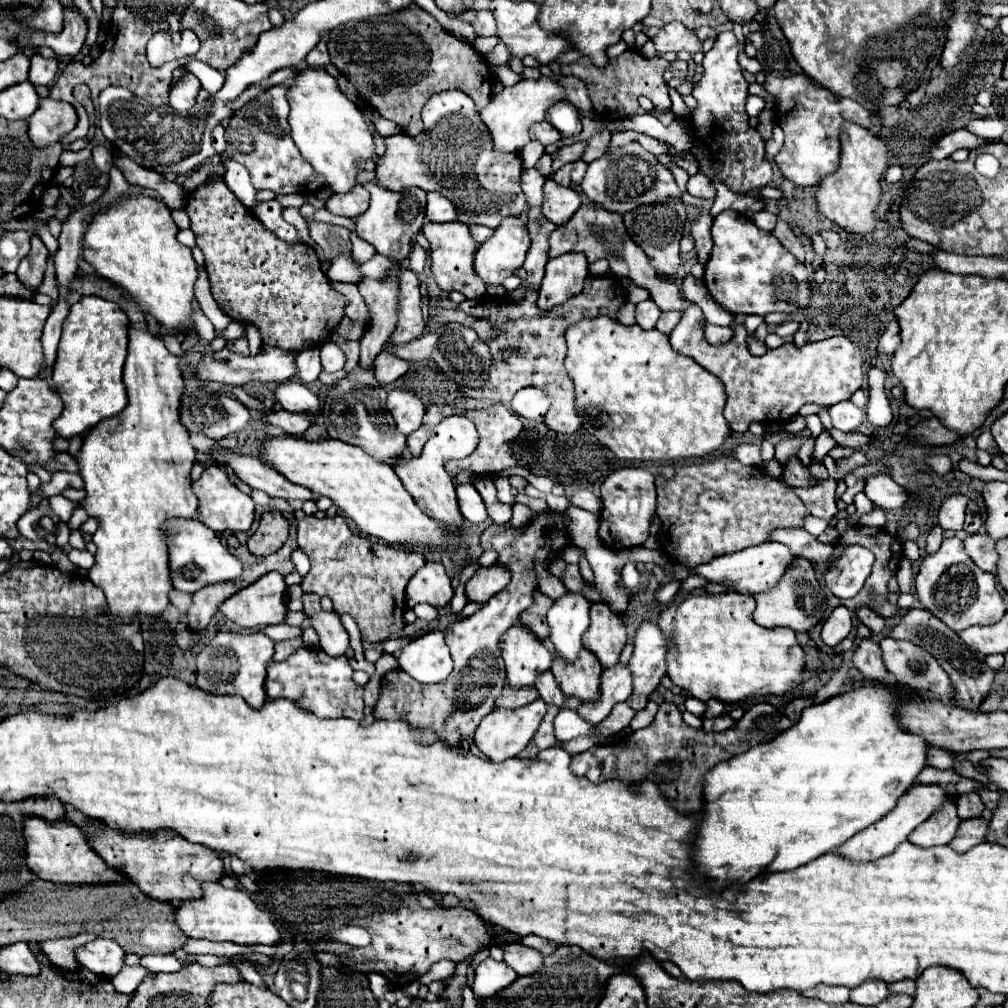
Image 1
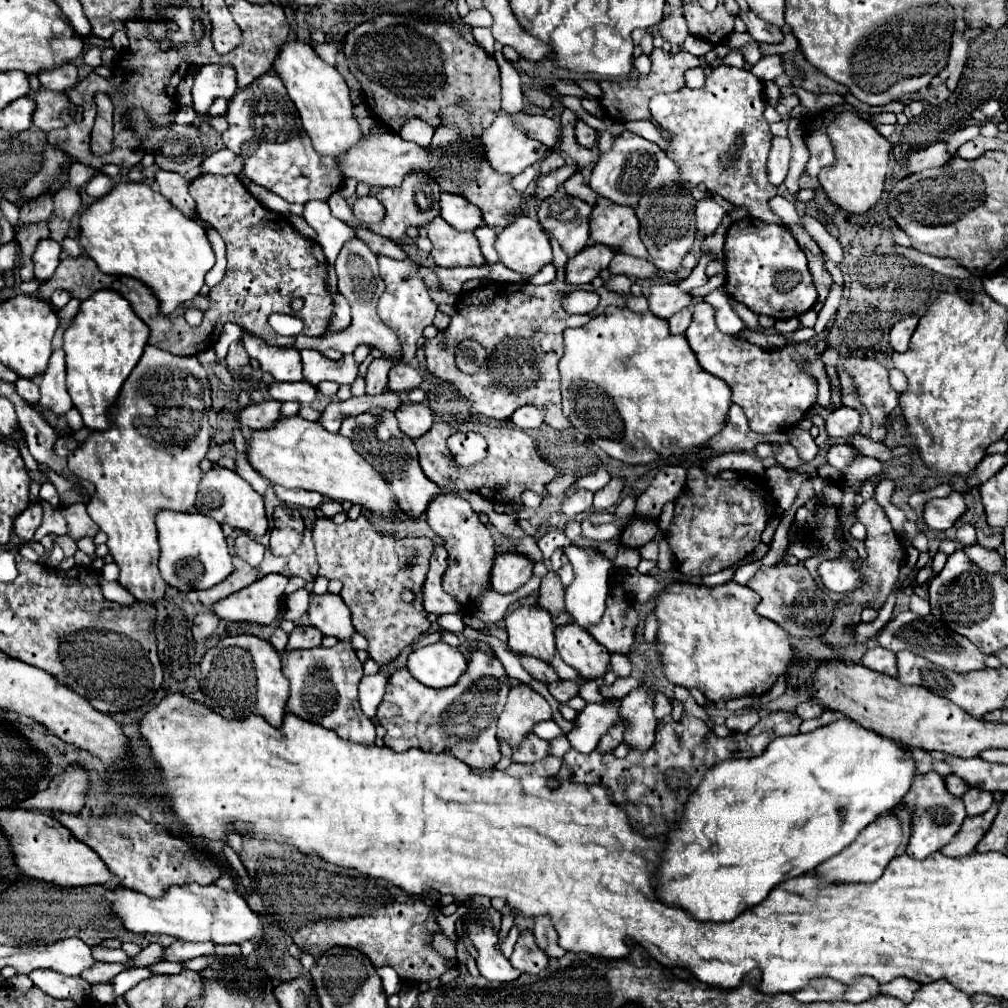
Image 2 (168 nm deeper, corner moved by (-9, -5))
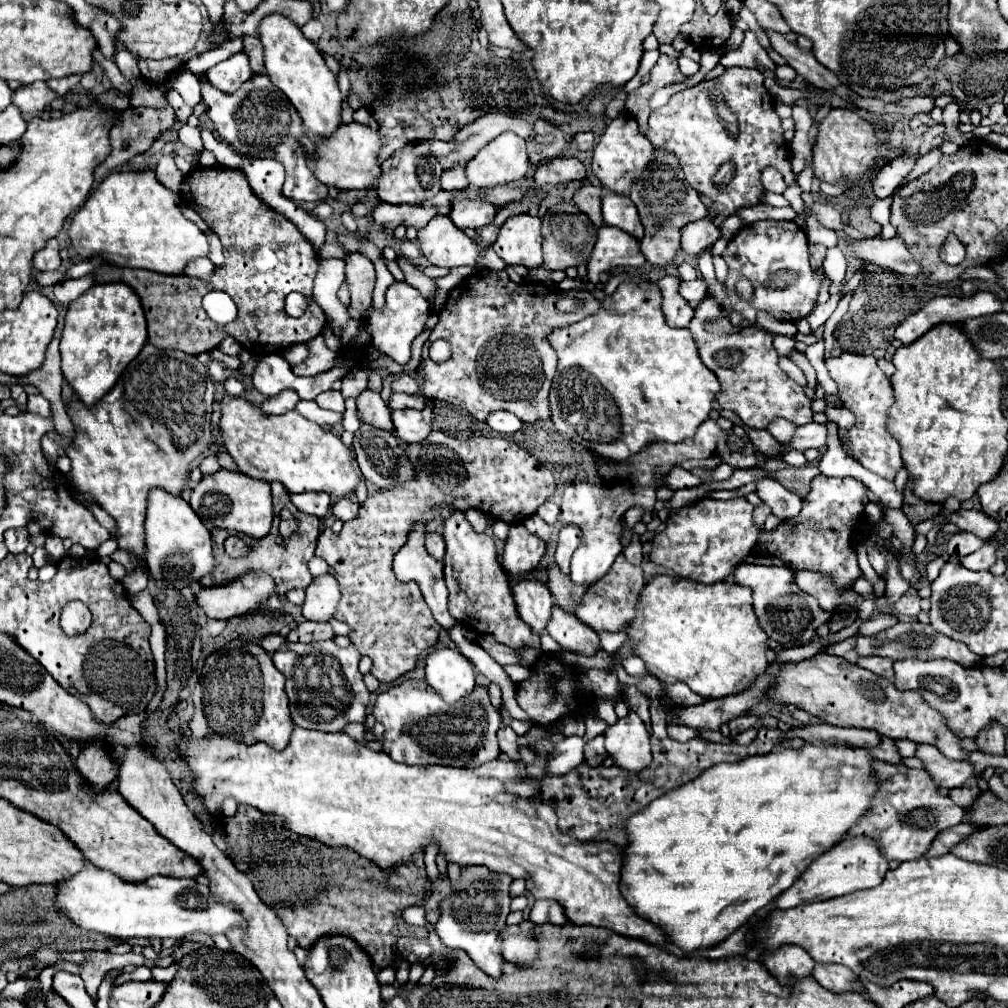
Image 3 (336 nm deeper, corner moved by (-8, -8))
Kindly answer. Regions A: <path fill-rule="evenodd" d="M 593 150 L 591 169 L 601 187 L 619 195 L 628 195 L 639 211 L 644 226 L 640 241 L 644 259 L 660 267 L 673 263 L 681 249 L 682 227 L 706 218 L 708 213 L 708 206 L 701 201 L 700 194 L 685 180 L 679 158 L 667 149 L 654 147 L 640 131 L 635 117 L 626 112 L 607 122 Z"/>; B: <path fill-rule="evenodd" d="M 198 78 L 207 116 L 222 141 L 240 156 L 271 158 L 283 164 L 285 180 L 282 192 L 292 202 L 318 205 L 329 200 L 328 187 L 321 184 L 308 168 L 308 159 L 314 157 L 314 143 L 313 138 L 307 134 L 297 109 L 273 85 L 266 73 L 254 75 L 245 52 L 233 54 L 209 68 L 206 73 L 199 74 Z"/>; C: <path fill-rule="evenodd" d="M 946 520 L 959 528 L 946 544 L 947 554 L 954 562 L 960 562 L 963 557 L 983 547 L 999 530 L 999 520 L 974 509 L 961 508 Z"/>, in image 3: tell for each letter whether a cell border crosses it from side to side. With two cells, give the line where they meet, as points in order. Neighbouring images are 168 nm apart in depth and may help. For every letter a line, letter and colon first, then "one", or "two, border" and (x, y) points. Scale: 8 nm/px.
A: two, border (654, 147), (650, 161), (630, 187), (628, 195)
B: two, border (206, 73), (205, 77), (207, 80), (225, 92), (232, 92), (244, 81), (254, 76)
C: two, border (959, 531), (968, 531), (985, 541)

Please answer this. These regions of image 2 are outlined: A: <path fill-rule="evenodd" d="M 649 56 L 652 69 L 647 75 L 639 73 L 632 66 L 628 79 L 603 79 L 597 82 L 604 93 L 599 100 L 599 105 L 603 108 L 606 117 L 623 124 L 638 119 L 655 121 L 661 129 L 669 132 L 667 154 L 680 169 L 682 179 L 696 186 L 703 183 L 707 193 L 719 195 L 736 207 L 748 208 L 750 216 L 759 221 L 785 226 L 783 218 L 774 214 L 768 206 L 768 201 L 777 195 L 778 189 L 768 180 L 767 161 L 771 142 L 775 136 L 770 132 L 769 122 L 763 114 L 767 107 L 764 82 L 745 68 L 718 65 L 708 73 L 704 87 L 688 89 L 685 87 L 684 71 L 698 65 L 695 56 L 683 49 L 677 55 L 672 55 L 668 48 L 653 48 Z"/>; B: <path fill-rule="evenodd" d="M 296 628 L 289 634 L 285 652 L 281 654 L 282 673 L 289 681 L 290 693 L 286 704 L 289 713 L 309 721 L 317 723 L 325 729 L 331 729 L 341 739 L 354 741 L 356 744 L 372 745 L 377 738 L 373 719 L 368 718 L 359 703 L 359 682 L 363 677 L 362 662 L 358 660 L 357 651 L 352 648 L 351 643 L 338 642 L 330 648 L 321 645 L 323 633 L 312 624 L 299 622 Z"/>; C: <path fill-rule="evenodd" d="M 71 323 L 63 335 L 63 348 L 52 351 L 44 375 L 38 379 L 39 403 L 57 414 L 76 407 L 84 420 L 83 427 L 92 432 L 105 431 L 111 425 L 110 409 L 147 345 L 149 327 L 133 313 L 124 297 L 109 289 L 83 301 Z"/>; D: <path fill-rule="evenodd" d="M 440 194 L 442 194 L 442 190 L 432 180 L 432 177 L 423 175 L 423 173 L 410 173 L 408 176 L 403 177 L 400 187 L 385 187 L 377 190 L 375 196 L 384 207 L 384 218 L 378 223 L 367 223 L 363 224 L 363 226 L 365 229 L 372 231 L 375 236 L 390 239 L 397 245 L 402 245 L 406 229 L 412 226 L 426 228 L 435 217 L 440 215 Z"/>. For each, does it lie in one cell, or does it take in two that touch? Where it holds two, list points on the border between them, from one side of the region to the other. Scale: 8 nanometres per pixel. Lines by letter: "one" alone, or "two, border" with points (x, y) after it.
A: two, border (684, 85), (679, 90), (671, 93), (656, 94), (648, 102), (649, 113), (653, 120)
B: two, border (319, 646), (302, 648), (285, 652)
C: two, border (63, 348), (66, 390), (73, 406)
D: one

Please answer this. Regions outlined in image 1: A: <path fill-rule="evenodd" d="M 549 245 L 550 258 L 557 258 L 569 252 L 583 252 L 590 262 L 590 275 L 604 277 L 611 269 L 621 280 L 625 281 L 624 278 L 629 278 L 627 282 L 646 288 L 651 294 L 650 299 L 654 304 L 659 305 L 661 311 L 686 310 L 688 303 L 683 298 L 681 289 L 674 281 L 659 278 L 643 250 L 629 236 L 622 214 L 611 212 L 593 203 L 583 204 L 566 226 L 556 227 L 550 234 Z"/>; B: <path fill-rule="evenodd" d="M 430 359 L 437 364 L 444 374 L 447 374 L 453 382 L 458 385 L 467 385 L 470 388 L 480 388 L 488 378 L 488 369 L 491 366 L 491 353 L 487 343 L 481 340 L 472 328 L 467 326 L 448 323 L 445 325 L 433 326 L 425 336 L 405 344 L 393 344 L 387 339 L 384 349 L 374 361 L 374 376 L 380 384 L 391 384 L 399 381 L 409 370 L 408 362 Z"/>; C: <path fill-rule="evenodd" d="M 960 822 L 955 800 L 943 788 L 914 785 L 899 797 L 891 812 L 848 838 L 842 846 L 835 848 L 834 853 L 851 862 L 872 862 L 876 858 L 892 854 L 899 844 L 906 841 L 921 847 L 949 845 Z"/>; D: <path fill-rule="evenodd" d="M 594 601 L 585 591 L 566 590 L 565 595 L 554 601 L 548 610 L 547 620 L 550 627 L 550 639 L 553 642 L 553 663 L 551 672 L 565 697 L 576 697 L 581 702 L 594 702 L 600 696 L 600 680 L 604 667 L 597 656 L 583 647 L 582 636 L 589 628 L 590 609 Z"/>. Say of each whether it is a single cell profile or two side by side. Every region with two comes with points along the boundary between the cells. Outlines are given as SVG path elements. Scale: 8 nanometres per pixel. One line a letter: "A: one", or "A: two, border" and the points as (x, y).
A: two, border (590, 263), (600, 257), (604, 257), (609, 263), (610, 268)
B: two, border (384, 349), (388, 348), (397, 356), (408, 361)
C: two, border (951, 798), (921, 822), (907, 837), (908, 840)
D: two, border (582, 646), (574, 659), (570, 661), (554, 653)

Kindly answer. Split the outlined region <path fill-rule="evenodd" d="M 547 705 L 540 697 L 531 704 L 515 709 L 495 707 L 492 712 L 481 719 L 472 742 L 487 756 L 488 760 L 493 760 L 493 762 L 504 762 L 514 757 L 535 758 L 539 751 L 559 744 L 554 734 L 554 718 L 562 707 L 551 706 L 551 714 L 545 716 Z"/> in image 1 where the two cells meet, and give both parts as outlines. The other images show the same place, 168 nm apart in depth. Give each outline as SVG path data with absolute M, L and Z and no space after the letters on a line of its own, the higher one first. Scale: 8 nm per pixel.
M540 697L531 704L515 709L495 707L492 712L481 719L472 742L487 756L488 760L493 760L493 762L504 762L509 758L518 757L519 752L526 748L527 743L533 739L535 732L540 728L547 712L547 705Z
M551 706L551 714L543 717L540 728L535 732L533 739L527 743L526 748L519 752L518 757L522 759L535 758L539 751L558 745L554 734L554 718L562 709L560 706Z

